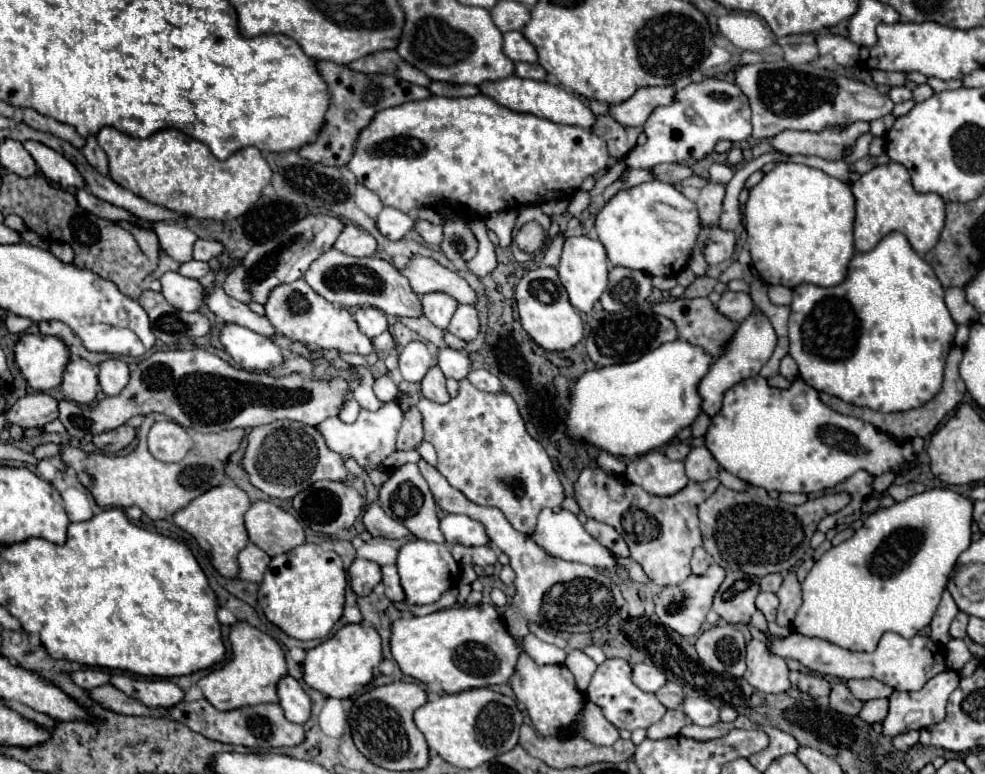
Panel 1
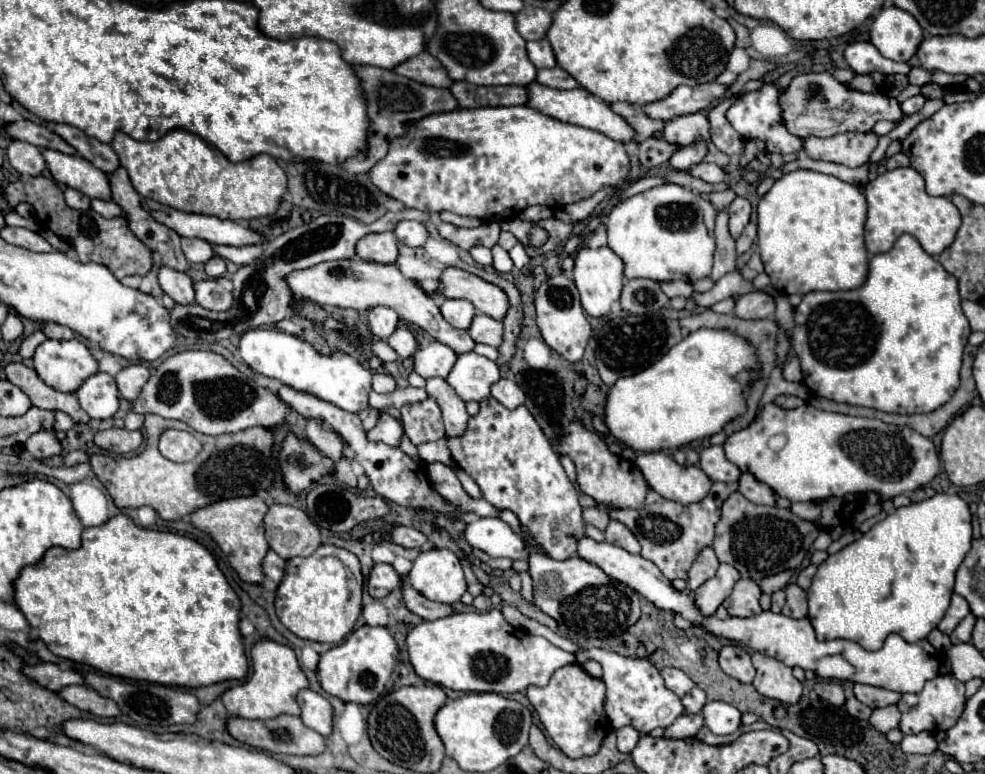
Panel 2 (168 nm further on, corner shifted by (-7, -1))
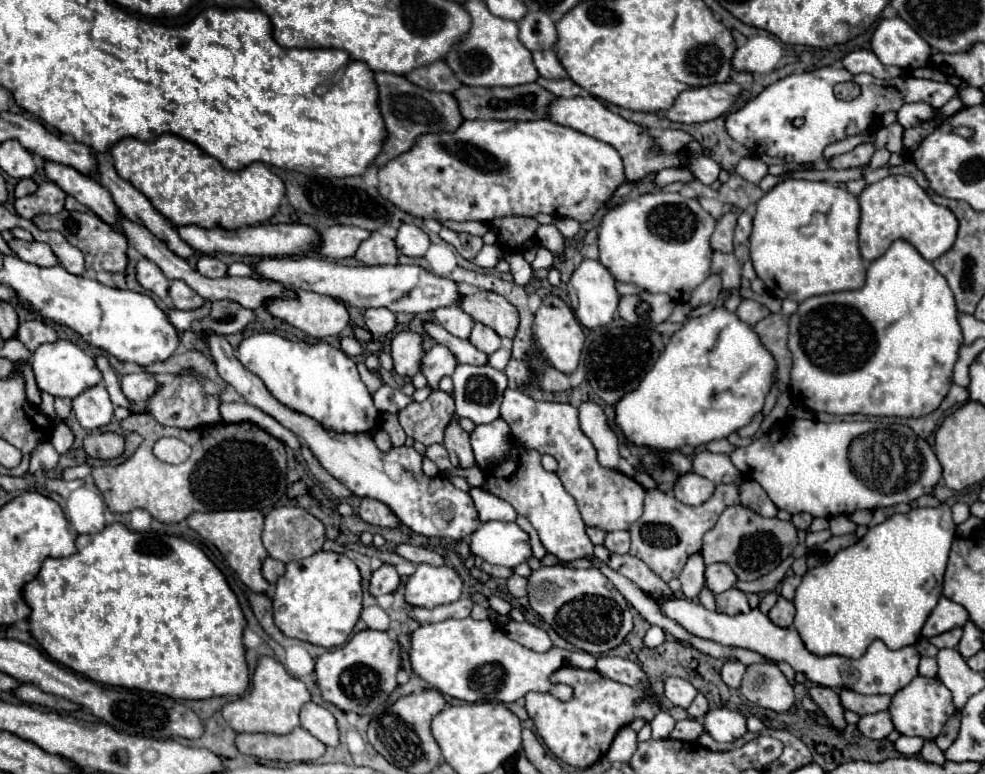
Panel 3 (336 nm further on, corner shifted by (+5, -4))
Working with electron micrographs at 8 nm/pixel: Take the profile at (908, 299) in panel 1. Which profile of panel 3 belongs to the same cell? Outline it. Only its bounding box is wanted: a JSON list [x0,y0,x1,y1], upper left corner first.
[787,240,963,418]

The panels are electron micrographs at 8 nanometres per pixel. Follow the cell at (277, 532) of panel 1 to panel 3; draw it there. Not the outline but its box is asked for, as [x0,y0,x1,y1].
[263,506,325,562]

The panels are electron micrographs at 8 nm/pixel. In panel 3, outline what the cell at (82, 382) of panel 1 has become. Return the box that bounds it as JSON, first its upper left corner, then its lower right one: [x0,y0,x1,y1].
[73,384,113,430]

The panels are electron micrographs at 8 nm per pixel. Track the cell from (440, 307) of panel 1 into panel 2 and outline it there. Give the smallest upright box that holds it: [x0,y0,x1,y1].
[441,299,475,329]

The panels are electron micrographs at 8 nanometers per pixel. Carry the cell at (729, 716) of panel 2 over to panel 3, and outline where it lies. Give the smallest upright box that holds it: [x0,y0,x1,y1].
[701,708,747,742]

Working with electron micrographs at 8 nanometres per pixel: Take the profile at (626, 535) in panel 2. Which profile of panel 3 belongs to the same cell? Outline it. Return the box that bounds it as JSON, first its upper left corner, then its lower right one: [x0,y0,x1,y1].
[605,530,629,554]

